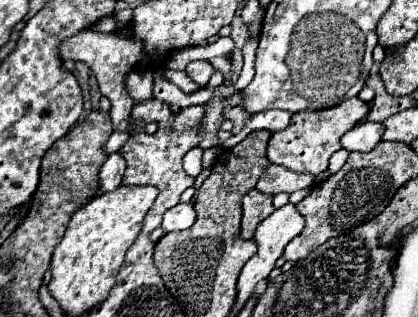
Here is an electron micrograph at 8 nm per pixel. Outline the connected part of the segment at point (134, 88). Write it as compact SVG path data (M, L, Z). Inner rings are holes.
M135 70L127 76L127 90L135 102L143 102L153 98L153 72L151 70Z

